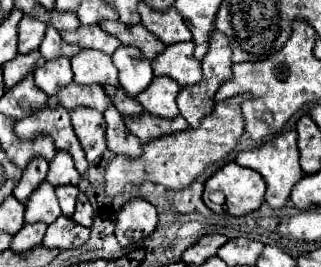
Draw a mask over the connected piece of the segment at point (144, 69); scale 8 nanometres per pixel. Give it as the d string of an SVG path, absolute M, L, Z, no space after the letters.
M118 47L112 55L112 61L118 69L120 87L132 99L142 93L154 79L148 59L144 59L144 55L140 55L140 51L136 51L134 47Z

